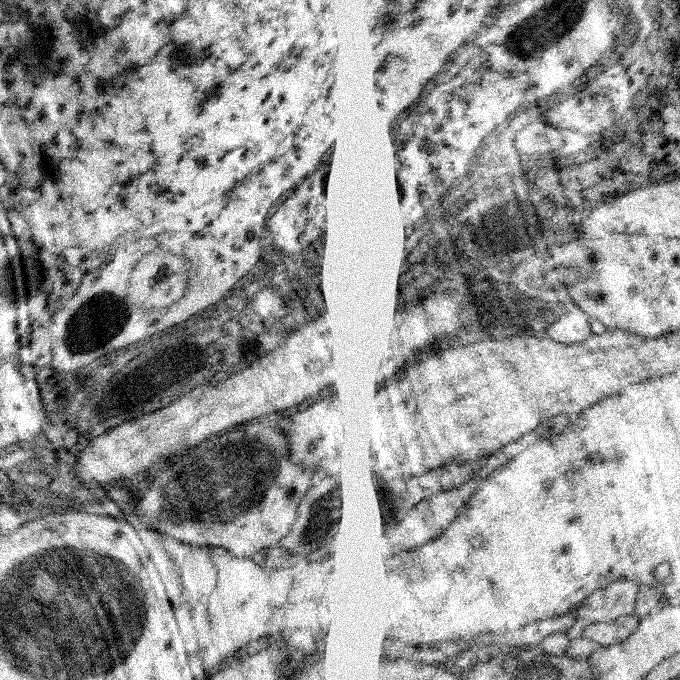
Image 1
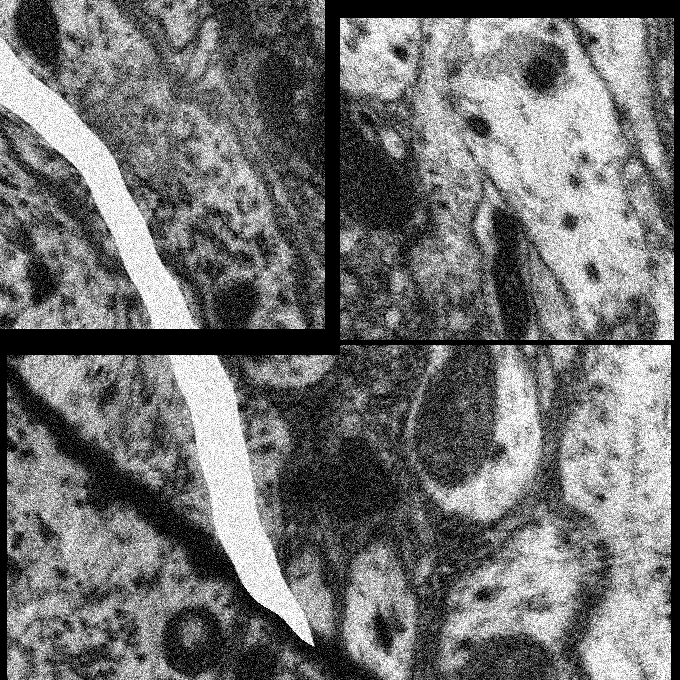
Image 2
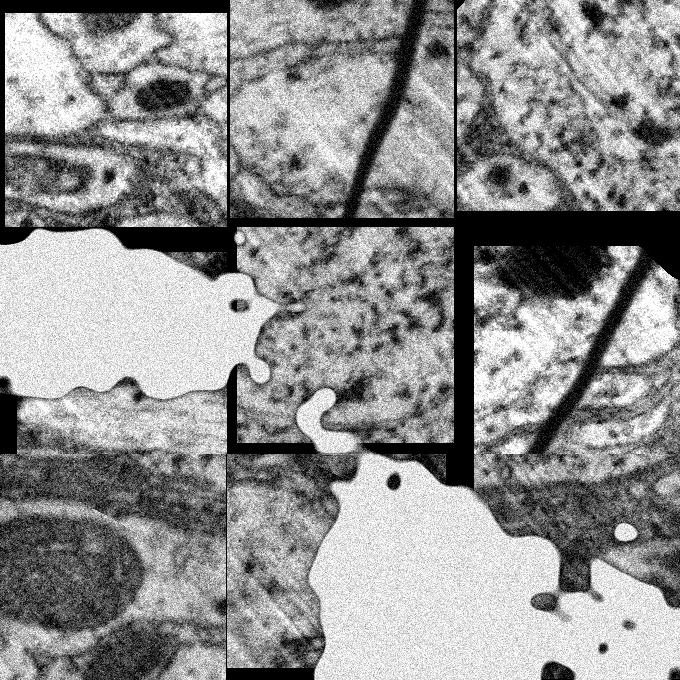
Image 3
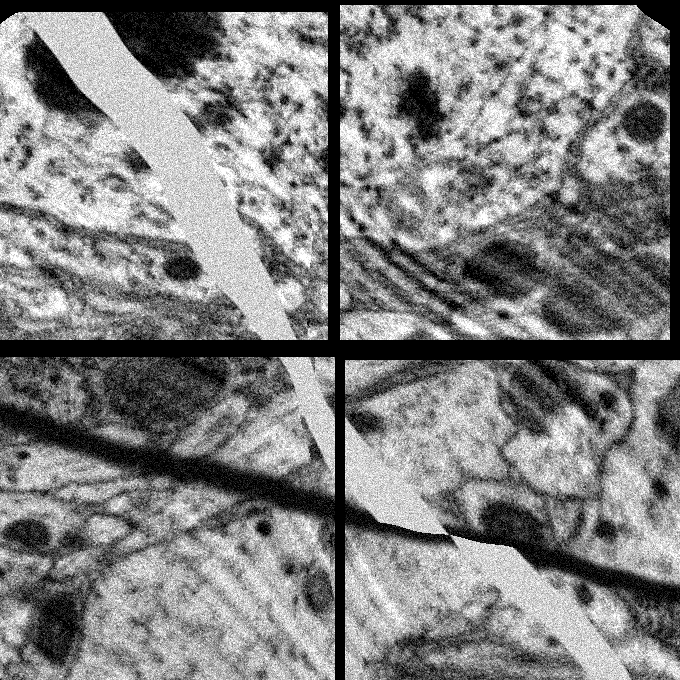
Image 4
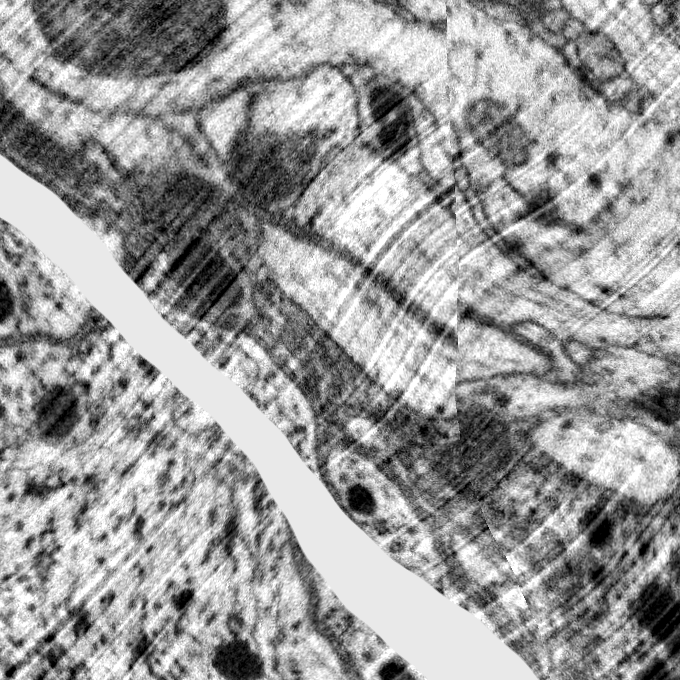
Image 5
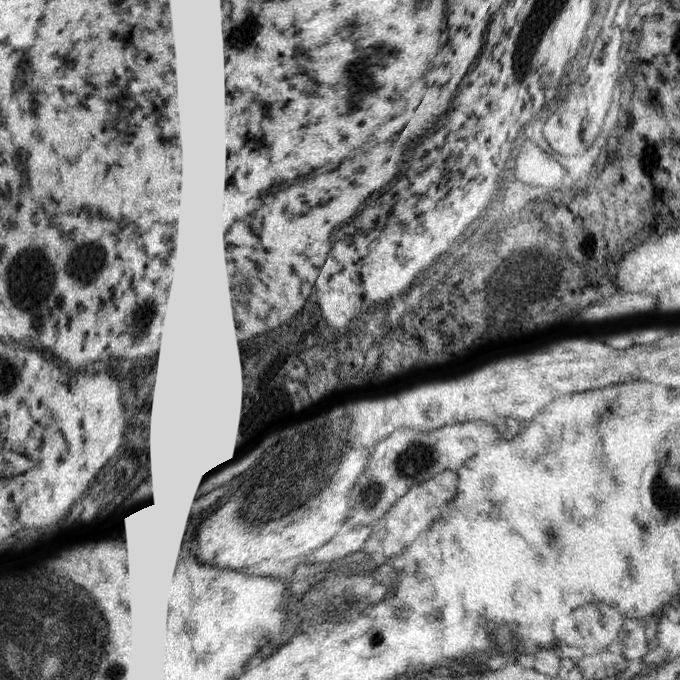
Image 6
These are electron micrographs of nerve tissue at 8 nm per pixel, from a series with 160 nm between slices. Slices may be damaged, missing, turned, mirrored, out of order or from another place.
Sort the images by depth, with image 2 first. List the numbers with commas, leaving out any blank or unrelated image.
2, 6, 1, 5, 4, 3

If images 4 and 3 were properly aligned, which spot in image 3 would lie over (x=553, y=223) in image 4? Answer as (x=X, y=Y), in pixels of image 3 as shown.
(x=137, y=499)

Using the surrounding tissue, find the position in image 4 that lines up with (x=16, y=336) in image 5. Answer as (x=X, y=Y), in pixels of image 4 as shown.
(x=616, y=107)

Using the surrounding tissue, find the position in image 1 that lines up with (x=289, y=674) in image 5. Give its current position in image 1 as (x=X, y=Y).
(x=395, y=50)

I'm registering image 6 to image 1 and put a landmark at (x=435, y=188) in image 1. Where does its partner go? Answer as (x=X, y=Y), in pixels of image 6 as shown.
(x=441, y=219)

